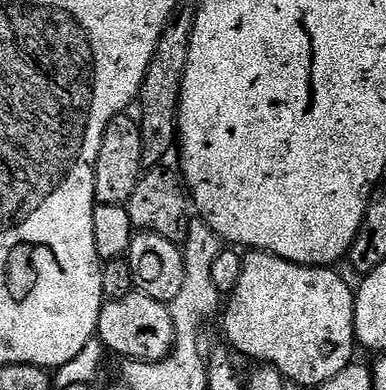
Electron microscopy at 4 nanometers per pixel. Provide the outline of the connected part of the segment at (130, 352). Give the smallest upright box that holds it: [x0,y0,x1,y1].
[98,292,176,362]

